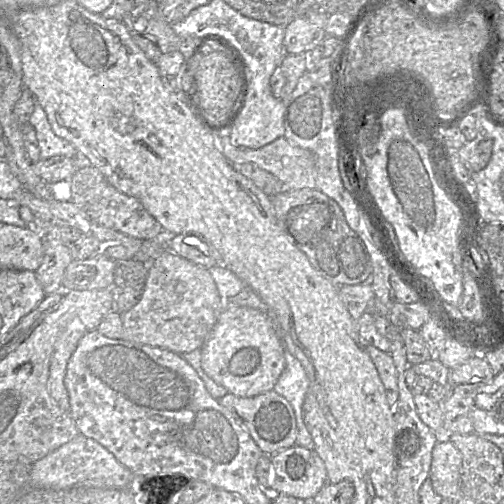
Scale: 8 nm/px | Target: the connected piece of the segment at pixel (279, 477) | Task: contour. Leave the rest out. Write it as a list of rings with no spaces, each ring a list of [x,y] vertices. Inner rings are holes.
[[[295,445],[268,456],[275,470],[271,489],[279,494],[310,501],[328,483],[325,464],[313,449]]]

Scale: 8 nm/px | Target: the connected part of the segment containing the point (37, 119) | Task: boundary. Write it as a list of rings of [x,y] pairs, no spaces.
[[[35,102],[28,123],[35,130],[40,159],[48,159],[54,156],[79,156],[72,144],[53,132],[44,109],[37,102]]]

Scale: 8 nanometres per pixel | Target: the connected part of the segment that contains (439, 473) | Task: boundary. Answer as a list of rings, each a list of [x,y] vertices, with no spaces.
[[[440,438],[432,450],[429,479],[433,490],[443,499],[460,500],[461,452],[445,438]]]

